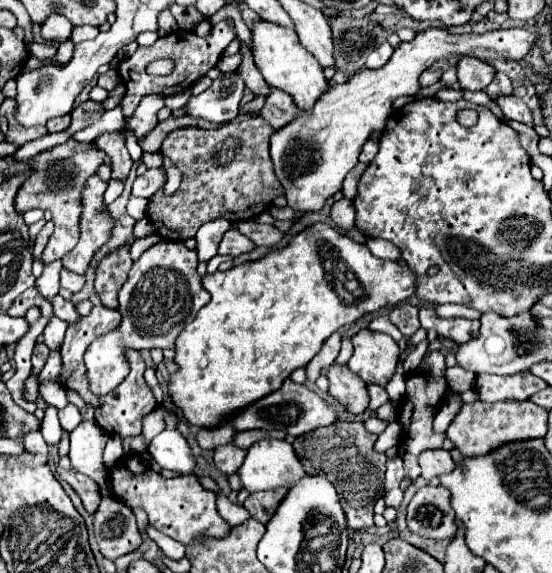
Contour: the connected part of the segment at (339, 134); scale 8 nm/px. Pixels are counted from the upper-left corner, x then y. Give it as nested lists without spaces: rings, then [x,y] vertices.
[[[428,27],[418,31],[412,41],[402,41],[398,47],[394,47],[388,65],[380,69],[364,67],[346,83],[330,85],[328,91],[316,99],[312,109],[300,111],[292,123],[274,131],[270,137],[270,157],[276,177],[284,187],[288,207],[296,211],[320,211],[324,201],[342,189],[346,173],[358,163],[362,145],[374,131],[384,129],[386,119],[392,113],[392,101],[402,95],[416,95],[420,89],[420,73],[432,67],[436,61],[448,59],[450,55],[470,55],[488,63],[496,59],[524,59],[534,41],[536,35],[522,27],[470,35],[456,35],[450,29]]]

